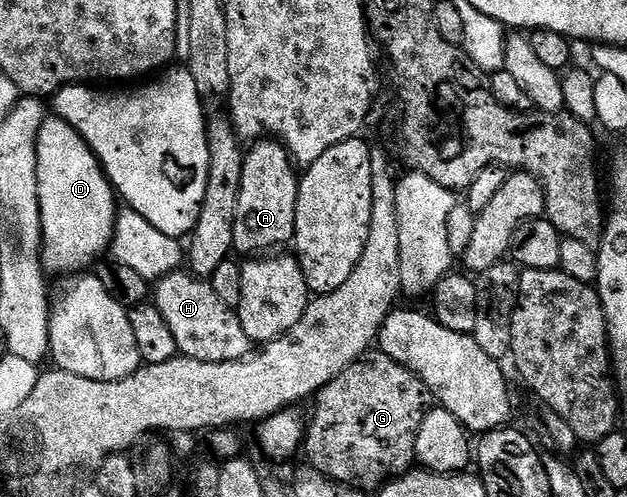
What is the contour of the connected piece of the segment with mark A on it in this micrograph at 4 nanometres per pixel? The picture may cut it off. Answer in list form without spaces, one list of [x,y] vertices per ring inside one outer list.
[[[260,139],[246,150],[241,175],[241,195],[237,195],[237,215],[233,223],[234,252],[243,255],[263,255],[275,251],[278,245],[292,240],[295,235],[297,195],[300,174],[279,139]]]

